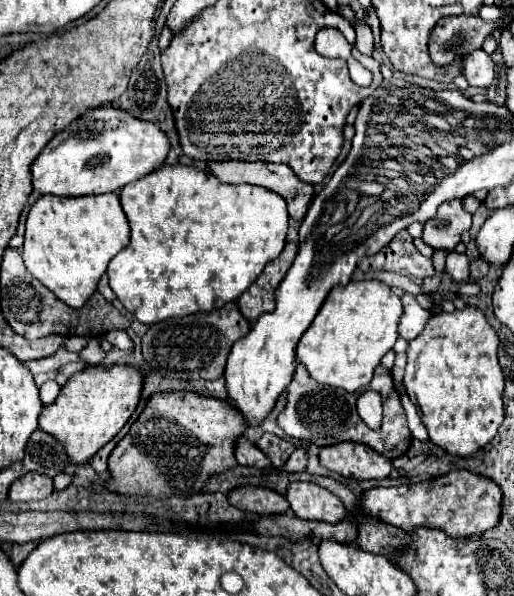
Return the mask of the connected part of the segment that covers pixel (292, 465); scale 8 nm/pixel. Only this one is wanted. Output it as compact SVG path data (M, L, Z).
M295 449L293 455L289 457L289 461L287 461L279 471L299 473L299 471L305 471L305 465L307 465L307 453L305 453L303 449Z

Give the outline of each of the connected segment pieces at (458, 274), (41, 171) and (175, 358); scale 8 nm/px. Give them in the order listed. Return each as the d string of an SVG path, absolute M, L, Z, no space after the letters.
M451 251L447 257L447 273L453 281L467 281L469 279L469 257L465 253Z
M111 105L97 107L73 121L65 131L57 133L37 155L31 165L33 189L41 195L57 197L113 193L161 167L167 153L169 139L157 125L137 121Z
M229 303L225 305L225 309L219 309L219 311L213 311L213 313L195 313L195 315L189 315L189 317L177 317L177 319L169 319L169 321L159 321L155 325L151 325L147 329L147 333L143 335L143 343L141 343L141 349L143 349L143 359L145 363L159 375L165 377L165 373L169 373L171 377L179 377L179 379L185 379L185 381L199 381L199 379L219 379L223 377L223 371L225 371L225 363L227 363L227 355L229 355L229 349L231 345L245 337L249 333L249 323L245 321L245 317L241 315L239 307L235 303Z

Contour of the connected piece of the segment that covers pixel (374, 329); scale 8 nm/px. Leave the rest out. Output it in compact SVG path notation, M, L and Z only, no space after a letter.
M351 281L345 287L333 287L317 317L303 333L297 345L297 359L309 369L317 383L341 387L349 393L367 387L381 357L395 345L399 333L401 299L395 291L377 281Z

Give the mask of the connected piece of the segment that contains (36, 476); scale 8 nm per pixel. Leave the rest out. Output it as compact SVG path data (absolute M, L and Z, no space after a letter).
M27 473L9 487L9 501L39 501L53 493L53 481L41 473Z

